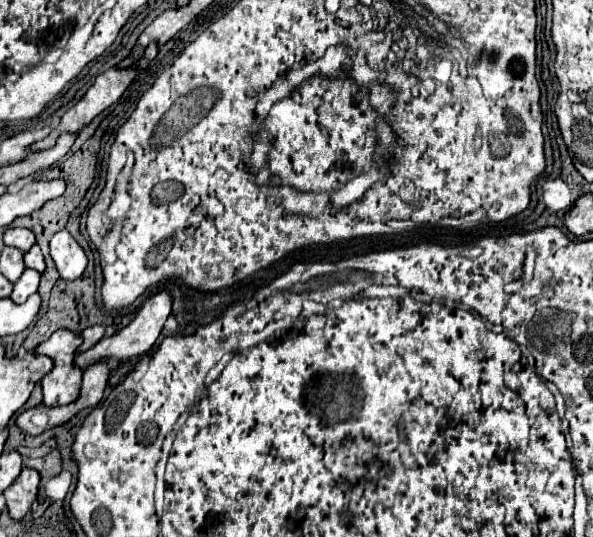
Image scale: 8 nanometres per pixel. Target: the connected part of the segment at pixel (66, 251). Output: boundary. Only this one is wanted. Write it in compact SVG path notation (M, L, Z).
M59 230L51 238L51 258L63 280L77 280L87 266L85 250L67 230Z

